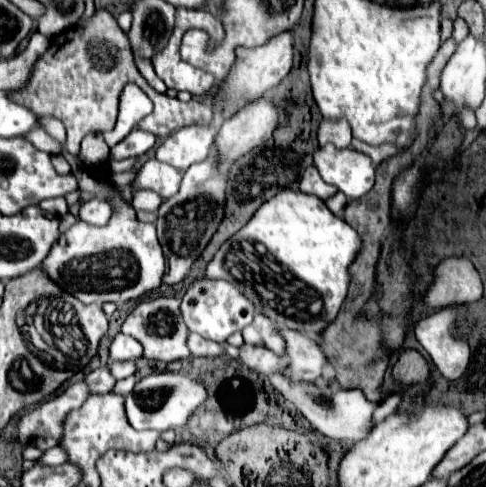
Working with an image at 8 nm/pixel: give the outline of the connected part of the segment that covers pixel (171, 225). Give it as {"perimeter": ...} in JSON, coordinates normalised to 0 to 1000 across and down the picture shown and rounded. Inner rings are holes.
{"perimeter":[[[432,318],[424,331],[395,339],[374,368],[374,380],[366,396],[325,425],[325,491],[337,515],[337,528],[346,536],[346,556],[337,565],[342,585],[370,581],[395,540],[412,528],[420,507],[428,503],[432,487],[444,478],[457,446],[461,446],[461,409],[465,409],[465,347],[453,347],[444,339],[444,322]]]}

